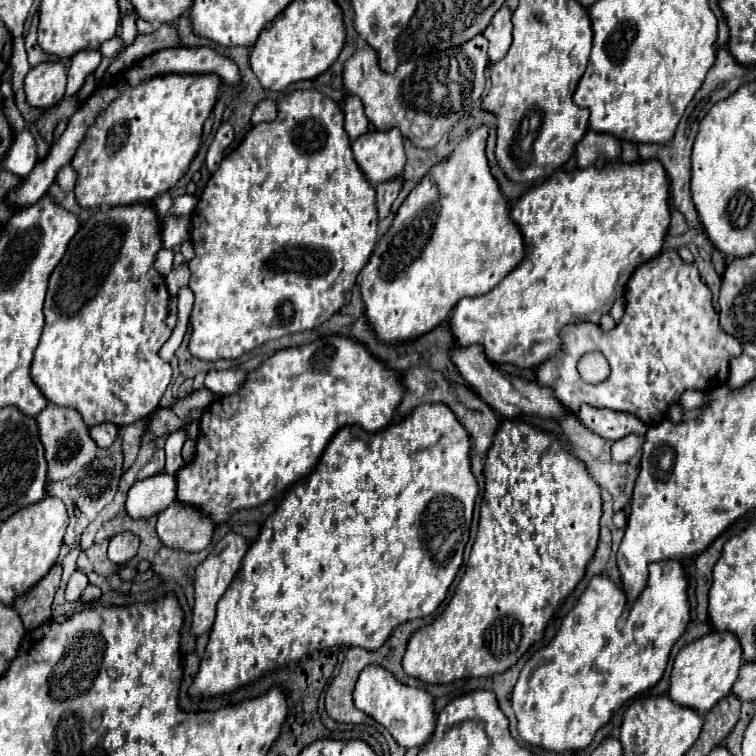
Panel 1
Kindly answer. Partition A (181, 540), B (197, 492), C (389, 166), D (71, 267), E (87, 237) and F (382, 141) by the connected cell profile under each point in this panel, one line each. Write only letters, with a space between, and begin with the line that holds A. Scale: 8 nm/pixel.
A
B
C F
D E

